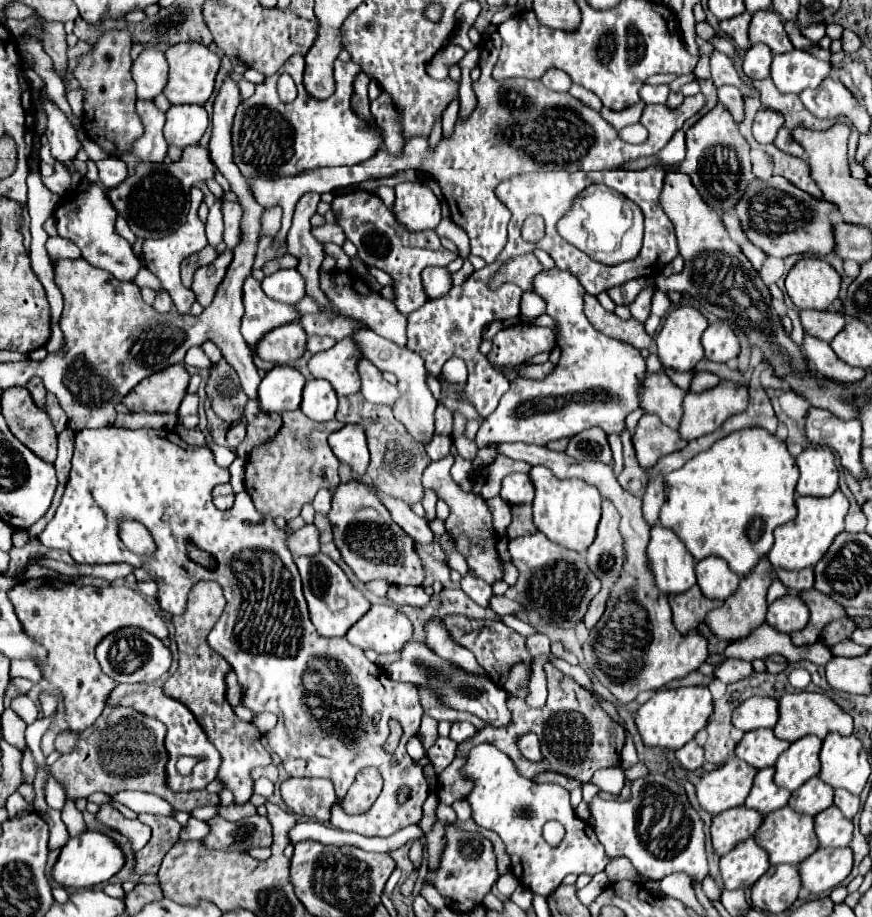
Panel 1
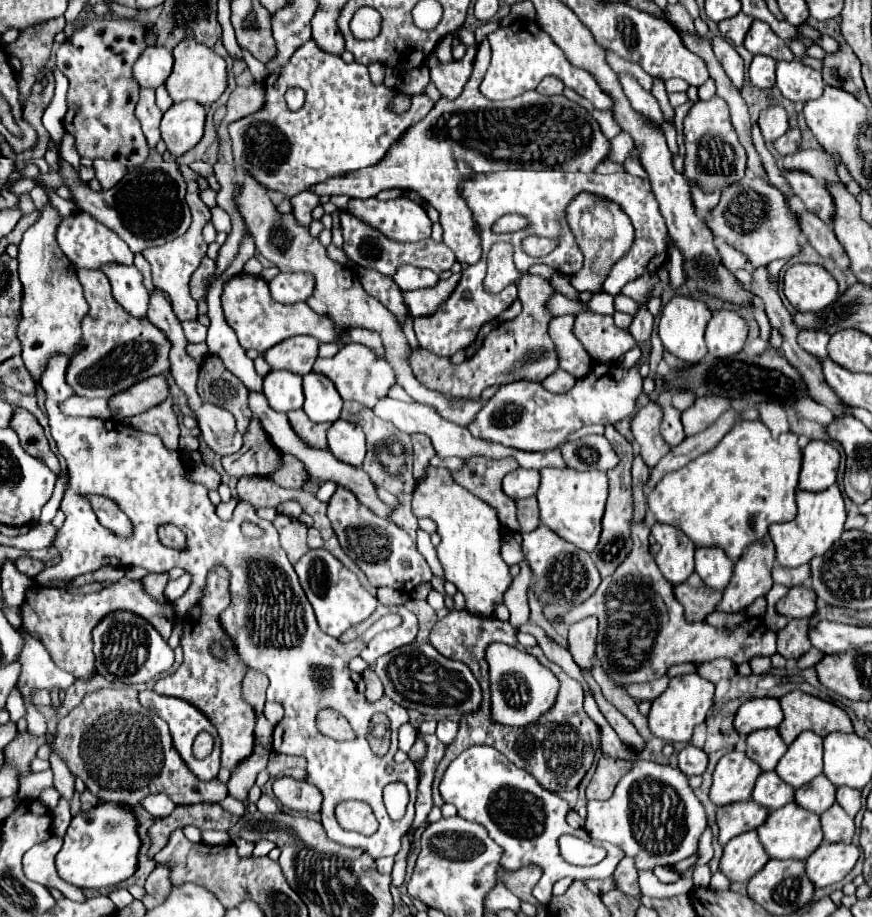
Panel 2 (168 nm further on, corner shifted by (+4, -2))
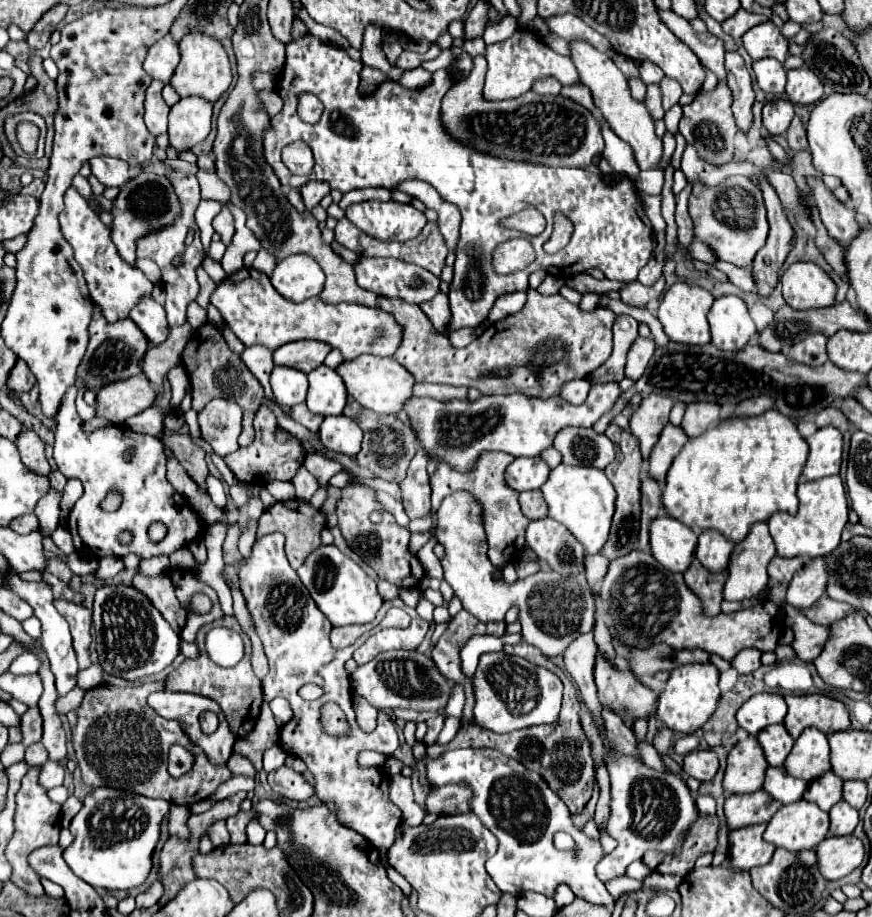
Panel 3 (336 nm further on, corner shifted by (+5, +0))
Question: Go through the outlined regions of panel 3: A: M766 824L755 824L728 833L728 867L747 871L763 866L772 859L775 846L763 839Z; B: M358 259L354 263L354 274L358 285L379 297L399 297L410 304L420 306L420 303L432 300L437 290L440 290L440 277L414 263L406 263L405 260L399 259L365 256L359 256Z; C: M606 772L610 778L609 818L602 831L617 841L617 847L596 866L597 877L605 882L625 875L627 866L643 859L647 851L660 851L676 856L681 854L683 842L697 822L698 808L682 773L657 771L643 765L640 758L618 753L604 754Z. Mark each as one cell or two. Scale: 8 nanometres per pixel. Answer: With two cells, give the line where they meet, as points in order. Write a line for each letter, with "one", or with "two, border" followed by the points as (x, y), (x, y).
A: one
B: one
C: one

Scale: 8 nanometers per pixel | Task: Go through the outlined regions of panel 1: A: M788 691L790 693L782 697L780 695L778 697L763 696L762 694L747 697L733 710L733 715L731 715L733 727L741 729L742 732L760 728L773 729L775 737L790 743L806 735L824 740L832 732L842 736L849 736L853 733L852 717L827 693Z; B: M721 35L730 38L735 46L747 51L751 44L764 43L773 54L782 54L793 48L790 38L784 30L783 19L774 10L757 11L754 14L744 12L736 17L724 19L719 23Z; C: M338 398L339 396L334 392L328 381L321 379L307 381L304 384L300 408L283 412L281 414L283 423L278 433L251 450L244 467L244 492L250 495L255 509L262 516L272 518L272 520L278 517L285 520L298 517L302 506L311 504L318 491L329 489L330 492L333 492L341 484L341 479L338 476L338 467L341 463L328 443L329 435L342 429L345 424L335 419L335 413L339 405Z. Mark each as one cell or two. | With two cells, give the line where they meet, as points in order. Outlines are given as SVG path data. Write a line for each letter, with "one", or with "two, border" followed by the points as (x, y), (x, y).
A: two, border (777, 697), (778, 716), (773, 728)
B: two, border (752, 14), (747, 27), (748, 39), (751, 43)
C: two, border (299, 409), (314, 420), (324, 421), (334, 418)

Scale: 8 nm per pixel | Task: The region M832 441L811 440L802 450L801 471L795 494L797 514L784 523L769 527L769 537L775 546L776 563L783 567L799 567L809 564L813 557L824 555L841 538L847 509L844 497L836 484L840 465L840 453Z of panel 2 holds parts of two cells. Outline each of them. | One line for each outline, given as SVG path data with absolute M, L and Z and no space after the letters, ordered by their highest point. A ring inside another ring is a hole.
M811 440L802 450L797 490L819 492L836 484L840 453L832 441Z
M834 484L824 491L811 492L797 490L795 501L797 514L794 519L784 523L774 523L769 527L769 537L775 546L776 563L783 567L799 567L809 564L813 557L824 555L841 538L847 509L840 488Z

